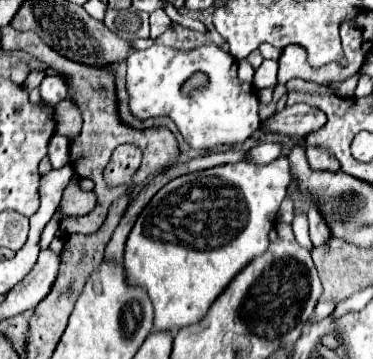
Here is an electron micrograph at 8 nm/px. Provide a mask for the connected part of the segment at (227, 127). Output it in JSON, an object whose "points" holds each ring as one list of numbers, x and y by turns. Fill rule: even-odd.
{"points":[[212,43,196,45,192,49,152,45,144,51,134,51,126,65,130,113,142,121,168,115,176,123,184,141,194,149,246,141,260,125,258,93,252,83,238,79,236,69,238,61],[194,73,204,73,208,77,208,85,194,89,192,93,182,93,184,81,188,81]]}

